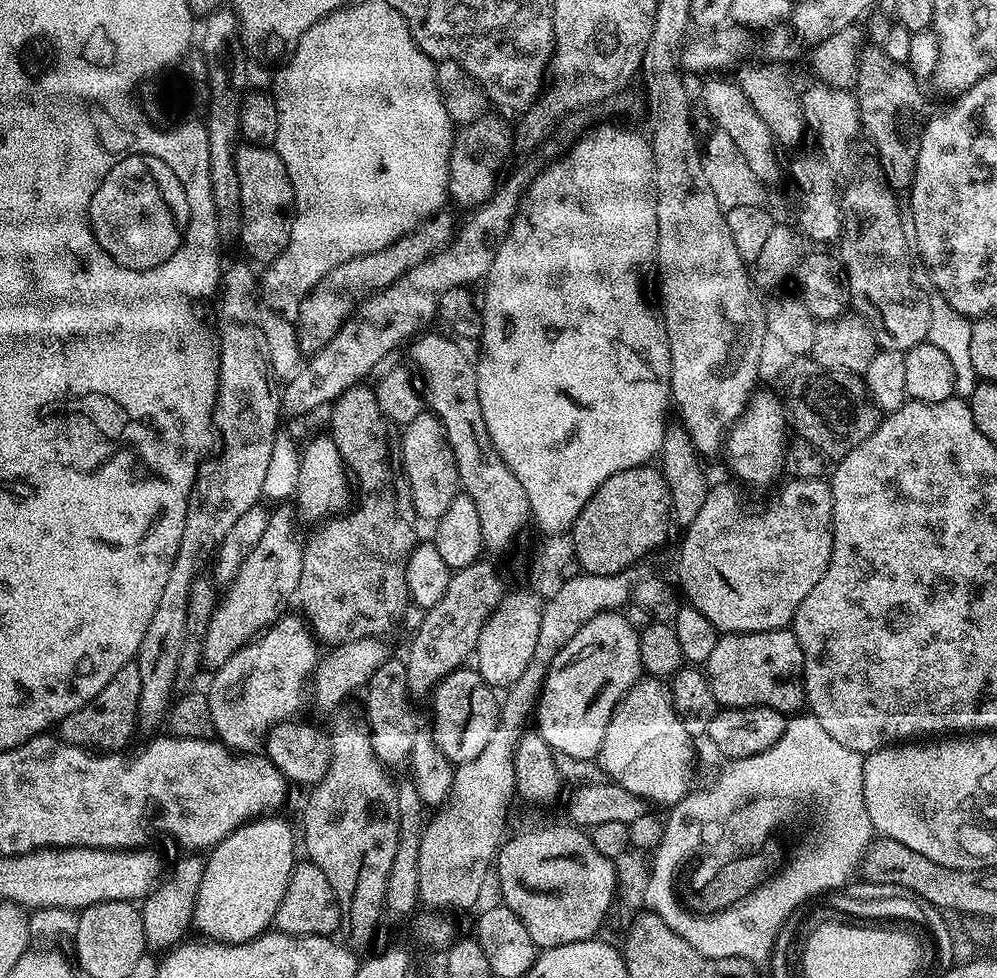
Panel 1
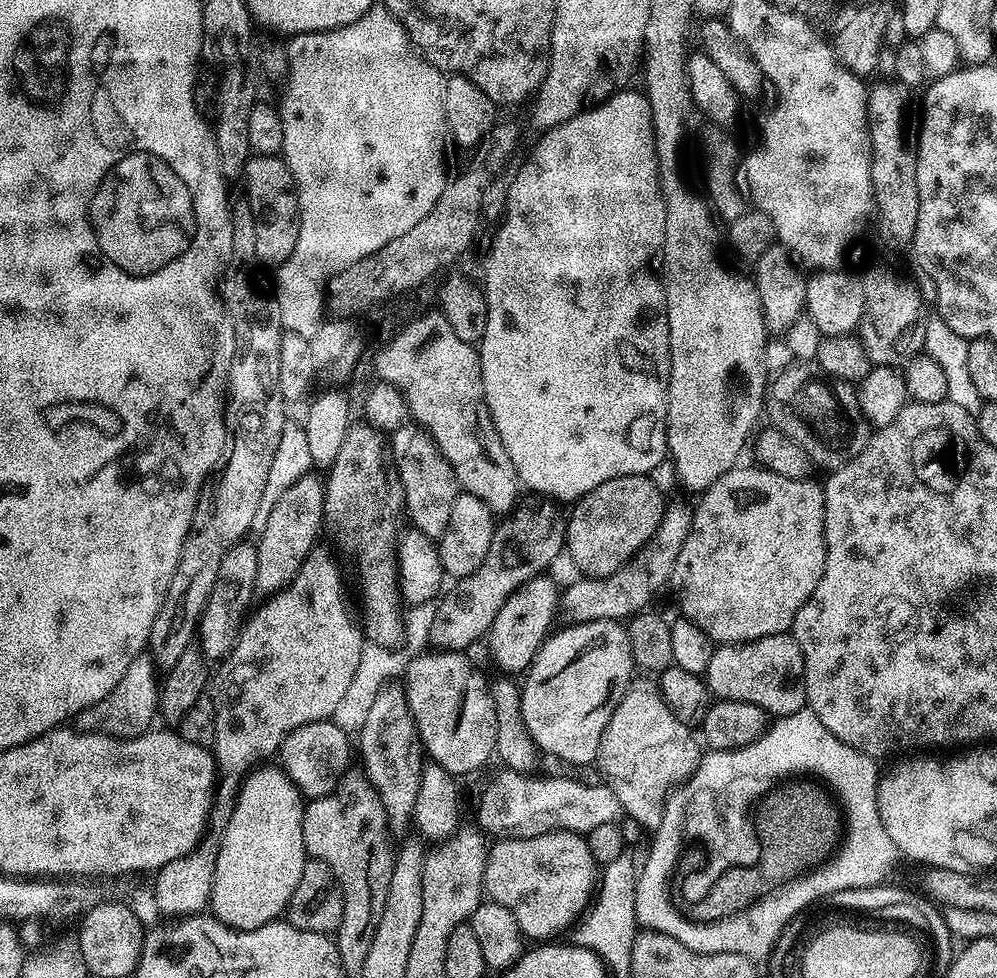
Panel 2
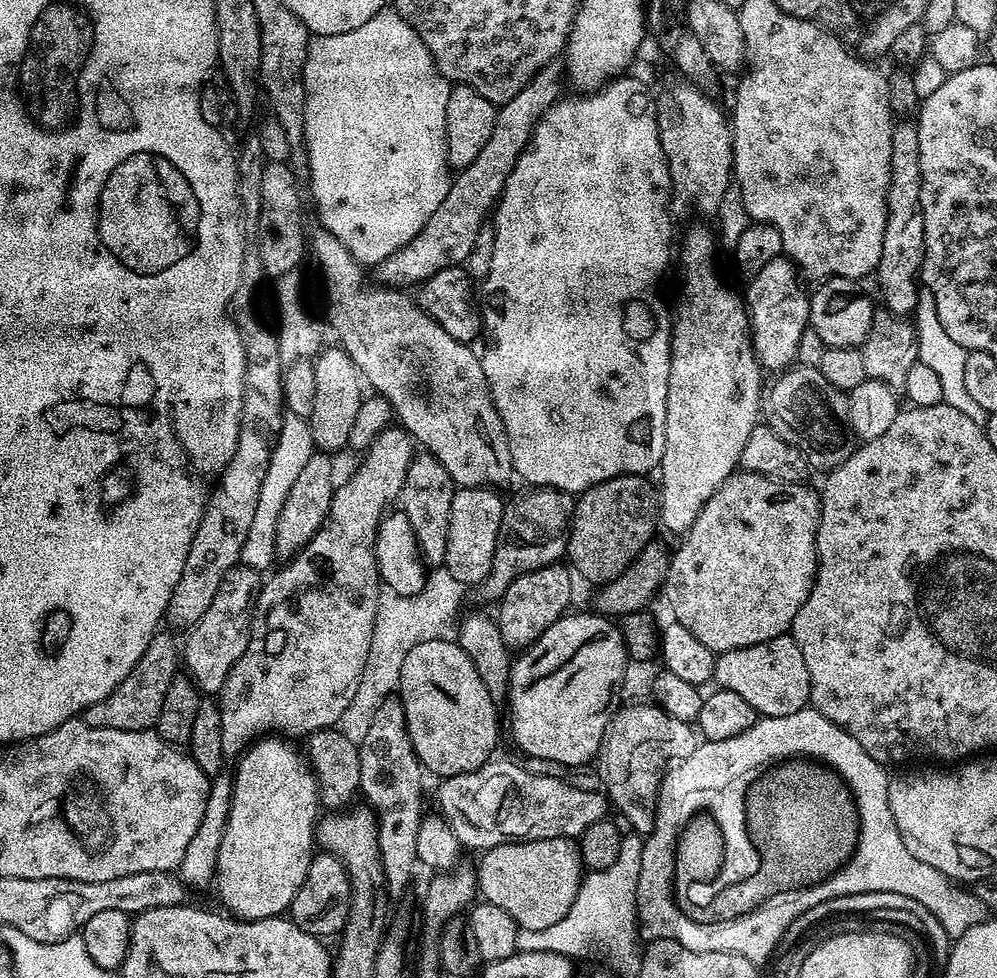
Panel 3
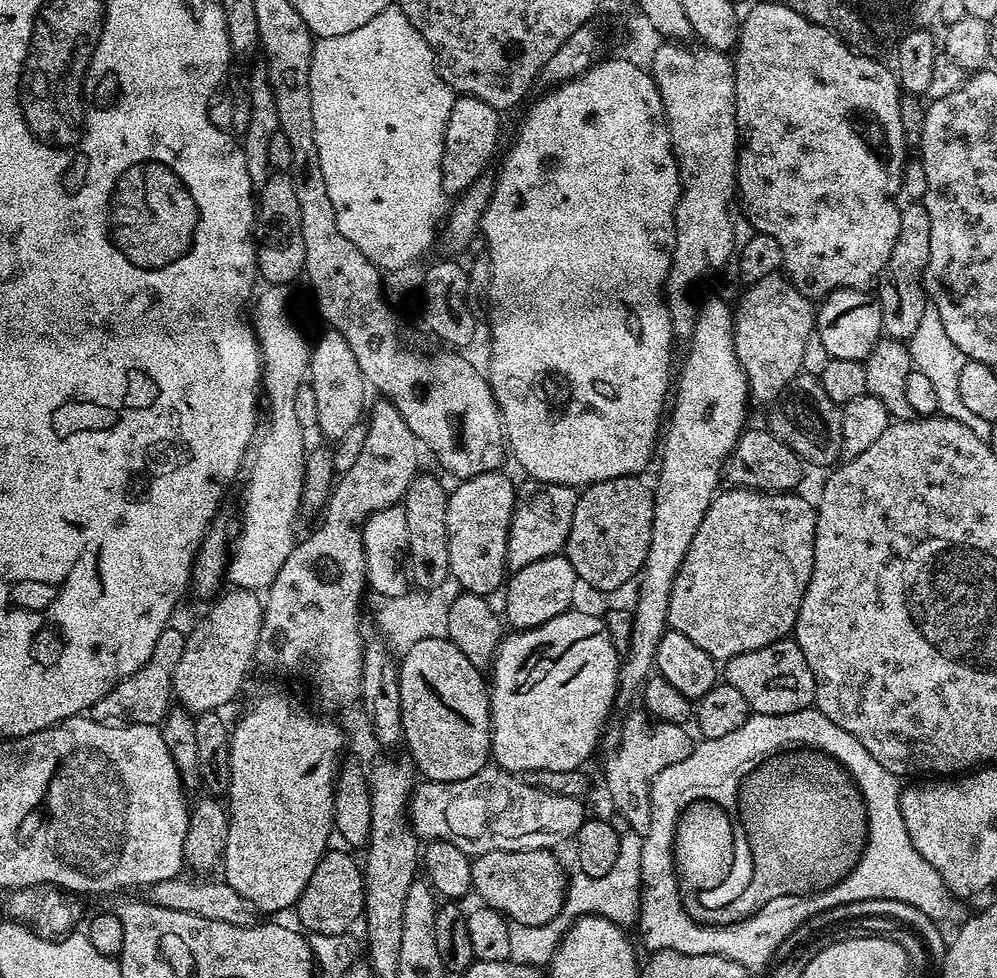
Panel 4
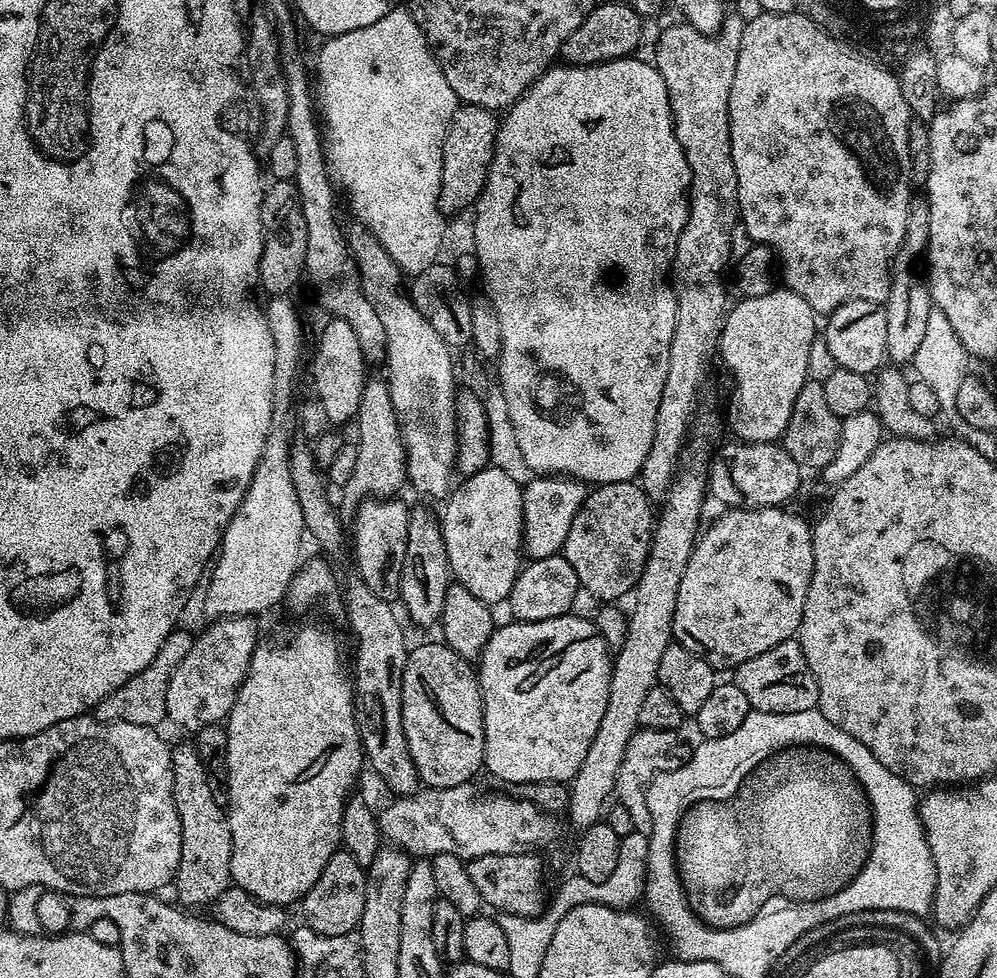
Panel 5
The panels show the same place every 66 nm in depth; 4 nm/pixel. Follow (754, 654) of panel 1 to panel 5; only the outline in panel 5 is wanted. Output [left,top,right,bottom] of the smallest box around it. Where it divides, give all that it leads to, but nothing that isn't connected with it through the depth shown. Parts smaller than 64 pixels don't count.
[735,639,820,712]

